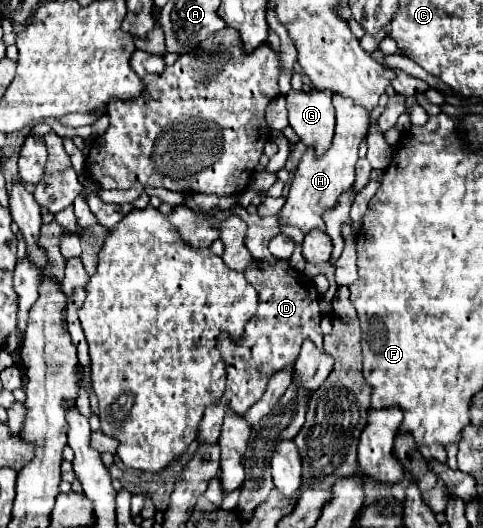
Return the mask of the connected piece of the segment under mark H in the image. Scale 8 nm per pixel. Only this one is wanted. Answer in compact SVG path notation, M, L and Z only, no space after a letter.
M333 96L333 106L335 106L335 136L333 136L333 144L327 150L325 156L315 158L315 154L311 152L311 148L307 148L307 152L303 154L295 174L293 174L293 182L289 186L289 194L287 194L287 202L279 212L279 224L281 226L295 226L299 228L303 234L319 228L325 230L323 214L327 210L333 210L339 202L339 196L351 188L353 180L355 180L355 164L357 164L357 148L367 132L369 126L369 114L365 108L355 106L351 100L341 98L341 96Z

